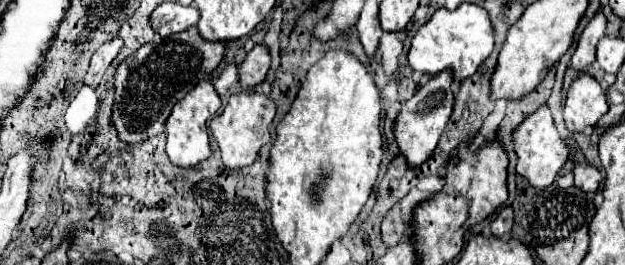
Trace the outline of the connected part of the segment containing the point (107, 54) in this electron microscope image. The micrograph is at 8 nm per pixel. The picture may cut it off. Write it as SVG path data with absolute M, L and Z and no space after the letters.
M115 38L115 40L111 40L111 42L103 44L103 46L93 54L89 72L87 72L87 76L85 76L85 84L87 84L87 86L91 86L93 90L99 86L105 70L107 70L109 64L115 60L115 56L119 54L121 46L123 46L123 40L121 40L121 38Z

